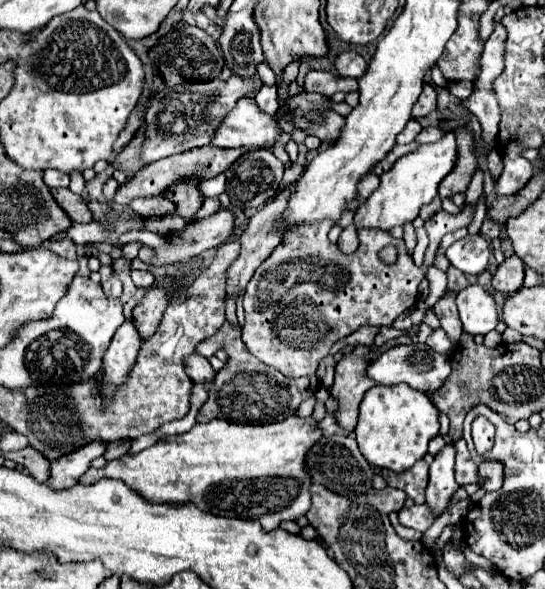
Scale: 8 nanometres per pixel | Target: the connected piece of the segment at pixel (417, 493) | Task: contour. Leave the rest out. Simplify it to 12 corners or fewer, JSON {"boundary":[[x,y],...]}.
{"boundary":[[417,462],[405,472],[381,470],[387,486],[403,490],[415,504],[425,502],[429,466]]}

